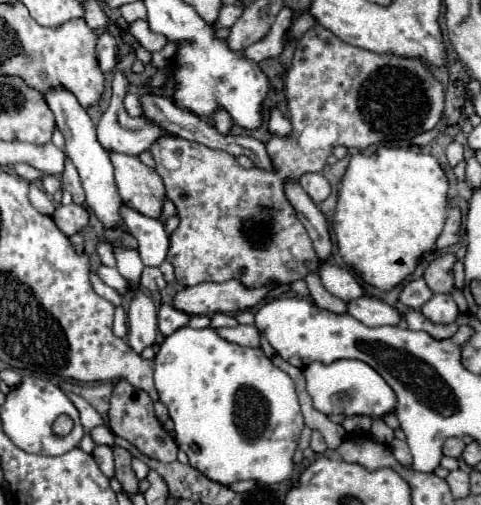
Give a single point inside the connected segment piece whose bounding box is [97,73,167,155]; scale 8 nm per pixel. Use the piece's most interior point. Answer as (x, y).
(117, 131)

